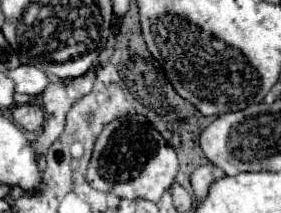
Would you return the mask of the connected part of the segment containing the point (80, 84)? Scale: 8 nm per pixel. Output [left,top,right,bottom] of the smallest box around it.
[31,74,95,158]

